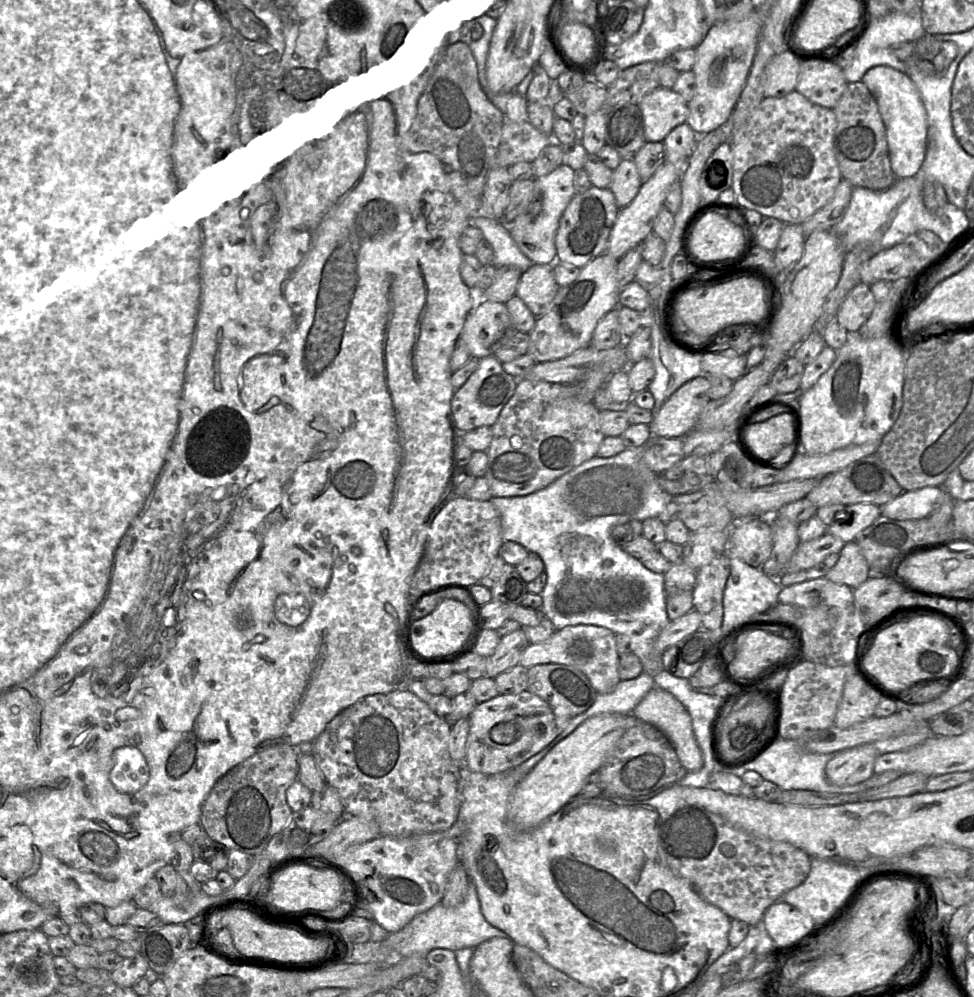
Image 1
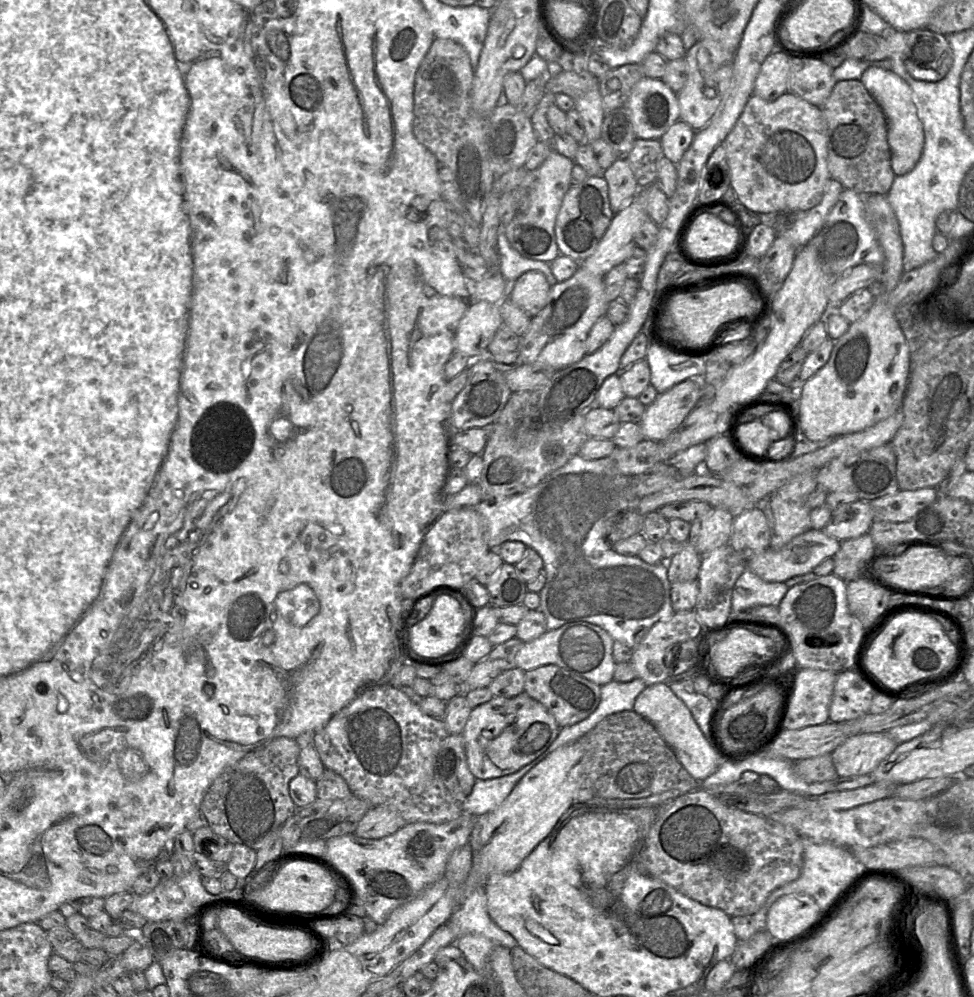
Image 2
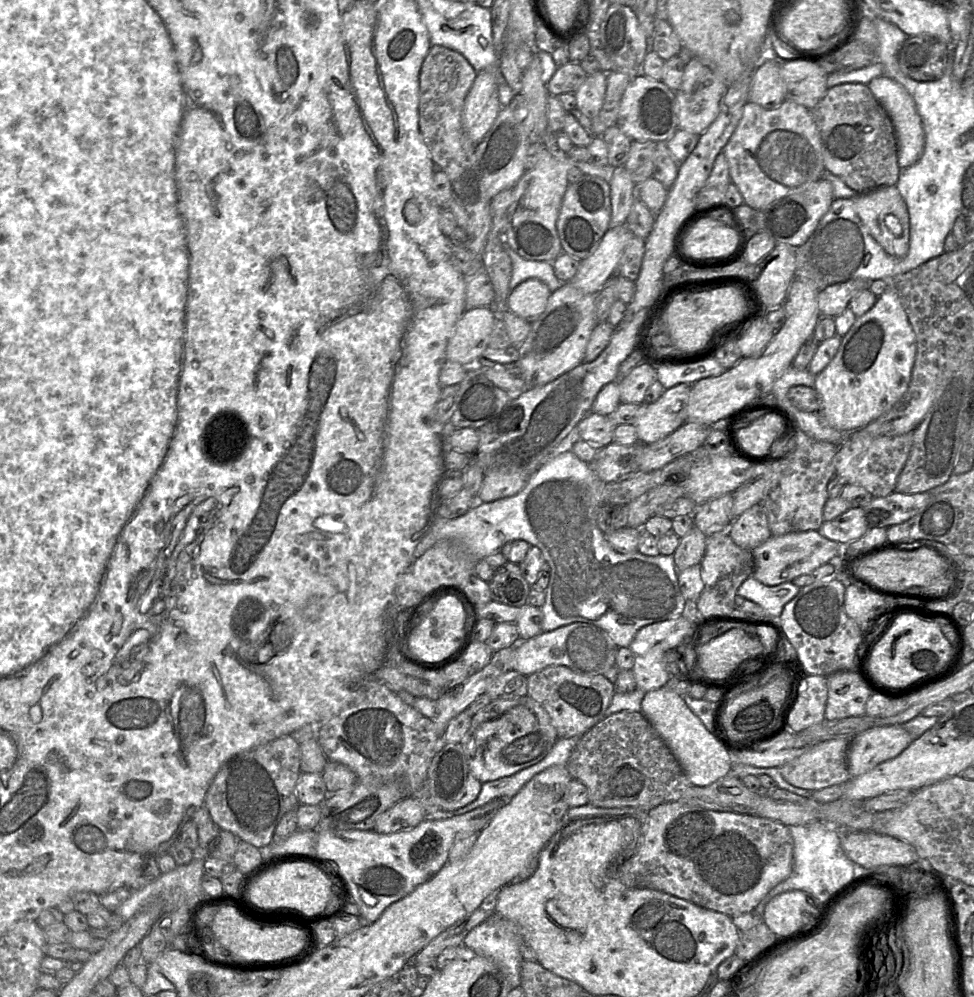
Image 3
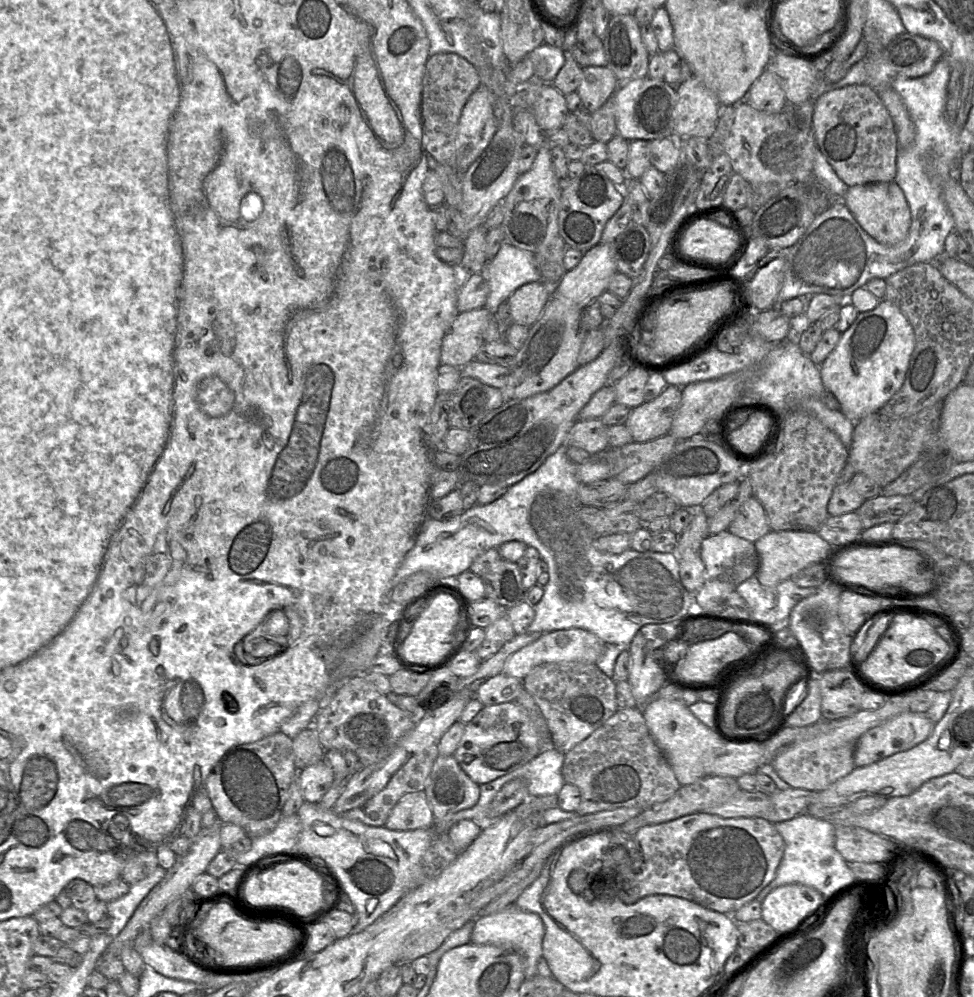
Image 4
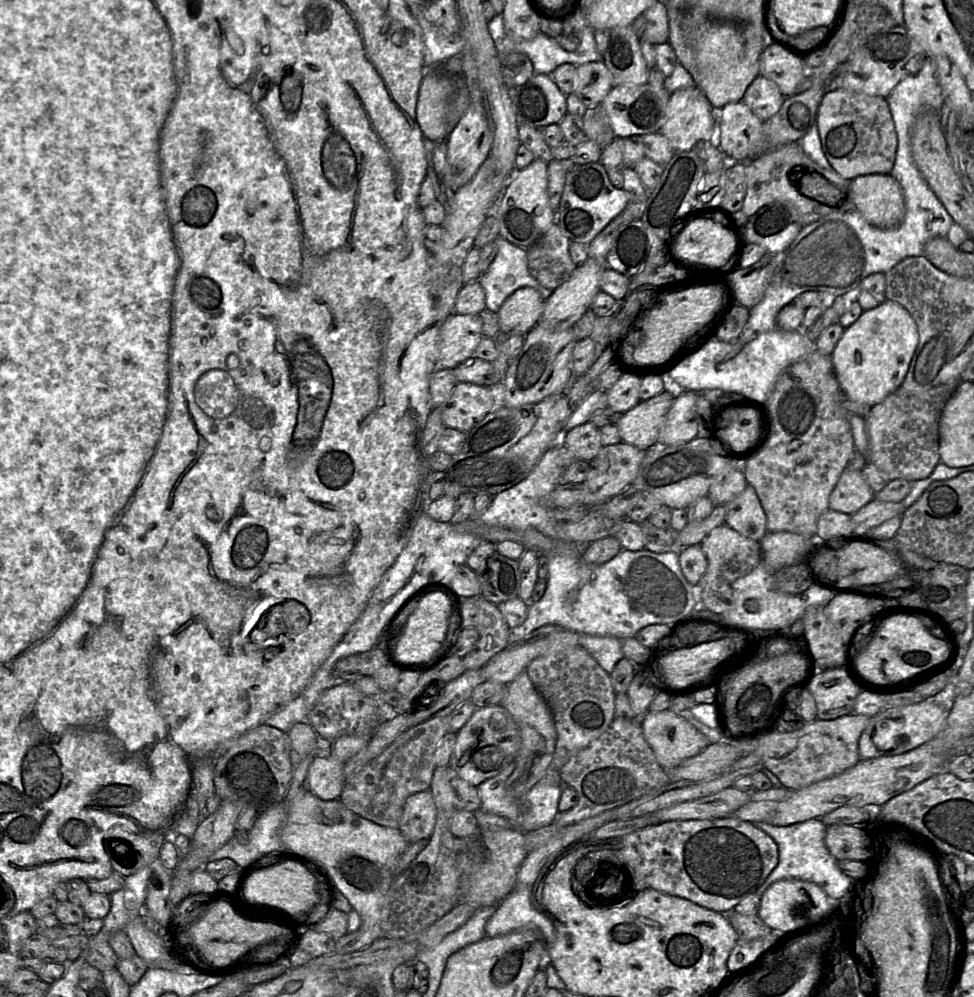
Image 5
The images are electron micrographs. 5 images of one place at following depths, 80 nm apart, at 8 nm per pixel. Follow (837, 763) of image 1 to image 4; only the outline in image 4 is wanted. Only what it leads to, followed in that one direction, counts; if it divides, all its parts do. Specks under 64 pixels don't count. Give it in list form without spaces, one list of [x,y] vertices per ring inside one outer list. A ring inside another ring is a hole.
[[[905,711],[867,730],[854,752],[856,767],[863,767],[909,750],[932,733],[935,723],[926,713]]]

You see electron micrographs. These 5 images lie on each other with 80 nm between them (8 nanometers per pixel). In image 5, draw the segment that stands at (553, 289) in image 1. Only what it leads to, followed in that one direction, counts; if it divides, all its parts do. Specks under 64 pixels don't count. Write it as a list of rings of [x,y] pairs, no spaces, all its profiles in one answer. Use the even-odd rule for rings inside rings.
[[[535,288],[516,289],[497,312],[500,333],[526,335],[541,320],[544,304],[545,300]]]

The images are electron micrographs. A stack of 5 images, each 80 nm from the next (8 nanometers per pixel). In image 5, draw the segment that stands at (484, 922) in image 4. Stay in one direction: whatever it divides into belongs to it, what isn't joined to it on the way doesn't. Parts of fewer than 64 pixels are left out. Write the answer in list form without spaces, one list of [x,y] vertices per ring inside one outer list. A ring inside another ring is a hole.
[[[515,888],[499,903],[497,910],[485,925],[485,935],[493,938],[521,929],[537,930],[547,946],[539,964],[539,969],[542,970],[551,962],[548,952],[555,939],[555,929],[552,922],[533,907],[531,888]]]

